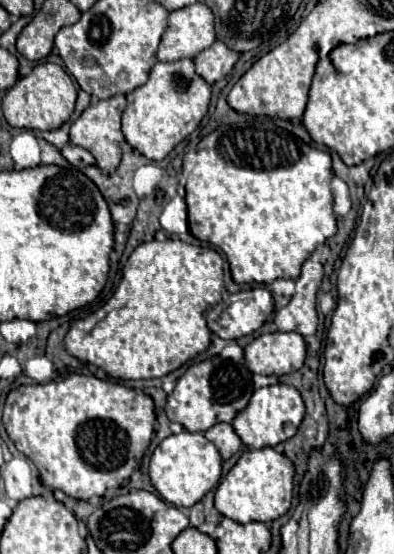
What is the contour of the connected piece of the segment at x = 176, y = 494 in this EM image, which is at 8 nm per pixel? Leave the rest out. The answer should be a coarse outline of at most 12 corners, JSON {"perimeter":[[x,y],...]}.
{"perimeter":[[203,433],[163,439],[149,477],[175,507],[191,507],[221,479]]}

